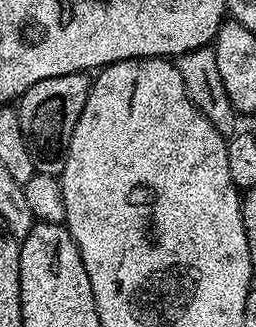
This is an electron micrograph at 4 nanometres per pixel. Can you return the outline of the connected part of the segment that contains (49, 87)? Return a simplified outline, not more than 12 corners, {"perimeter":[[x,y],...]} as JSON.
{"perimeter":[[53,76],[18,99],[38,173],[62,175],[92,85]]}

